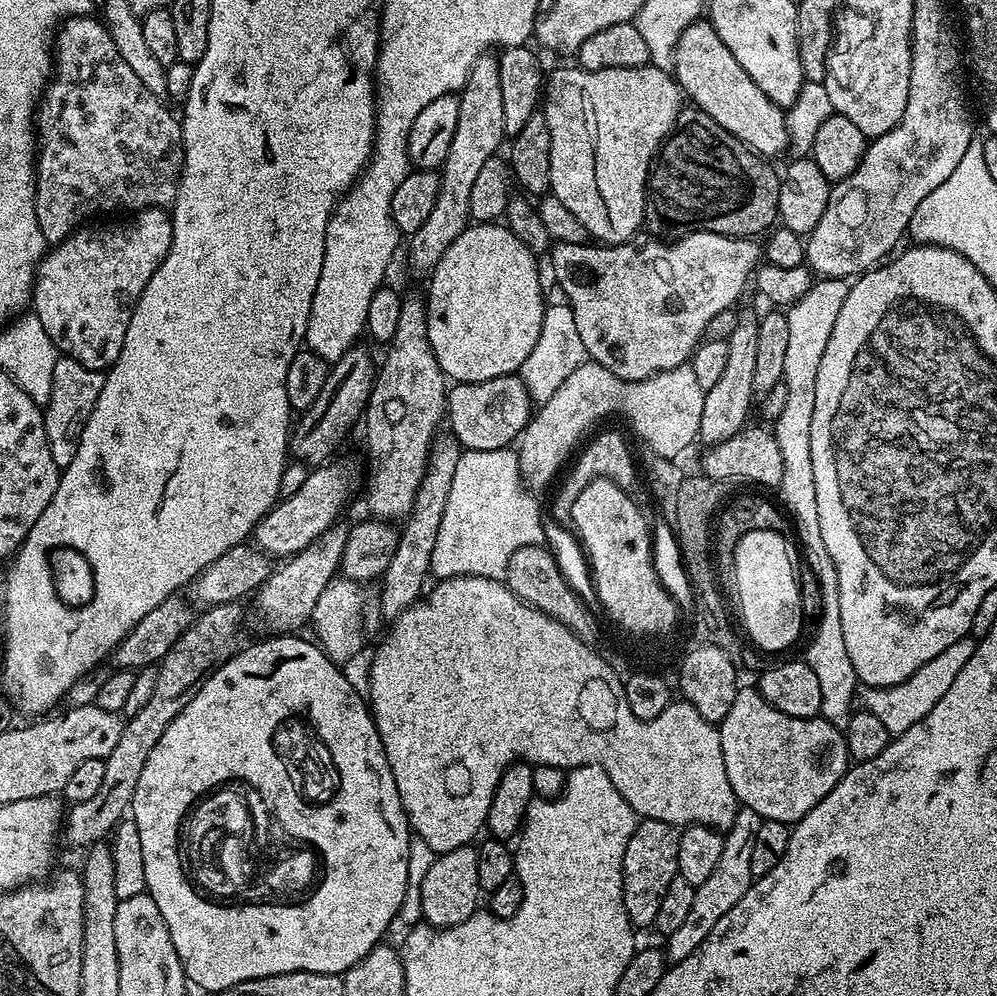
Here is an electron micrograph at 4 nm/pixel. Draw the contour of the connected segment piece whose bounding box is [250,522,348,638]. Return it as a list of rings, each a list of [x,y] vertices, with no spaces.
[[[337,522],[332,527],[325,530],[318,538],[314,538],[314,542],[310,542],[310,546],[306,546],[297,554],[297,556],[289,556],[283,561],[284,564],[277,567],[270,574],[270,578],[266,578],[266,582],[262,582],[262,586],[254,593],[254,601],[252,612],[250,608],[250,624],[252,620],[252,628],[257,632],[257,637],[271,638],[273,636],[282,636],[285,634],[295,633],[296,628],[300,628],[309,623],[312,619],[312,611],[314,610],[314,602],[318,602],[318,597],[322,594],[322,590],[326,590],[326,586],[330,586],[332,580],[337,579],[340,570],[340,559],[342,558],[342,550],[346,550],[346,538],[348,537],[348,528],[343,523]]]

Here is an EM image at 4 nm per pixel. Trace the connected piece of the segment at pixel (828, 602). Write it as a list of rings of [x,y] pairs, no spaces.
[[[800,516],[790,517],[791,527],[796,534],[796,540],[802,548],[802,556],[806,566],[818,581],[822,616],[820,624],[810,642],[804,659],[814,674],[817,675],[821,687],[822,706],[820,716],[829,721],[834,727],[843,731],[849,725],[849,718],[854,711],[854,694],[858,689],[857,672],[853,662],[846,653],[846,642],[842,633],[841,606],[839,605],[838,572],[834,566],[833,556],[826,548],[826,538],[822,538],[822,526],[817,524],[800,524]]]

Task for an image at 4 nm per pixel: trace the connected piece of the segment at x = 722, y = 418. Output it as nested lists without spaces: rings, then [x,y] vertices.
[[[741,315],[737,322],[737,328],[727,339],[729,350],[727,351],[726,366],[719,376],[718,382],[705,391],[699,443],[711,446],[738,434],[740,429],[749,423],[748,411],[752,408],[752,396],[756,392],[754,386],[754,365],[758,355],[758,320],[754,315]]]

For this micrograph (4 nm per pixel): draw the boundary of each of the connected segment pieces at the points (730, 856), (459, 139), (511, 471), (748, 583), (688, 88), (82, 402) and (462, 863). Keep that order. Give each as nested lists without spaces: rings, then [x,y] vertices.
[[[741,807],[734,822],[723,833],[722,854],[714,866],[714,871],[710,873],[710,878],[706,878],[706,882],[696,885],[690,914],[682,921],[682,926],[666,938],[666,944],[668,944],[666,959],[669,965],[682,962],[682,958],[690,958],[690,954],[694,954],[694,950],[698,950],[698,946],[702,946],[702,942],[706,942],[706,938],[710,935],[710,930],[714,930],[718,918],[722,918],[722,914],[727,914],[729,910],[734,910],[734,906],[738,906],[742,894],[746,894],[746,890],[750,890],[754,879],[750,874],[750,857],[760,822],[760,816],[754,814],[754,810]]]
[[[488,50],[481,53],[478,60],[474,62],[474,66],[466,78],[463,88],[458,93],[460,97],[458,127],[454,130],[454,142],[450,142],[450,154],[445,158],[438,172],[440,176],[440,189],[438,190],[437,202],[434,204],[434,210],[431,211],[426,222],[423,222],[421,228],[410,236],[412,245],[408,248],[408,260],[418,271],[424,272],[424,274],[431,273],[436,263],[442,258],[442,254],[446,254],[450,242],[454,242],[454,238],[458,238],[458,234],[462,234],[462,230],[468,227],[470,223],[468,215],[468,211],[470,210],[470,189],[474,186],[474,182],[477,180],[482,166],[486,166],[489,158],[501,151],[500,143],[503,142],[504,135],[506,135],[504,126],[506,114],[504,113],[500,58],[499,55],[493,54],[491,56],[491,54],[492,52]]]
[[[515,447],[464,450],[459,454],[448,480],[448,497],[440,512],[440,525],[434,528],[437,542],[430,554],[431,575],[436,580],[447,576],[504,580],[507,563],[516,550],[545,543],[540,504],[524,485]]]
[[[750,530],[742,534],[732,555],[730,575],[736,579],[736,596],[740,599],[740,620],[748,636],[764,652],[784,652],[800,636],[804,628],[804,604],[800,601],[800,584],[796,581],[796,568],[784,541],[784,532]]]
[[[699,18],[687,26],[678,38],[676,46],[676,64],[674,79],[680,85],[680,91],[688,96],[693,105],[701,108],[722,130],[734,134],[753,152],[765,158],[773,158],[783,148],[789,147],[789,134],[785,120],[785,109],[780,108],[758,86],[754,86],[754,78],[738,66],[734,54],[726,50],[726,42],[718,38],[707,19]]]
[[[61,355],[54,366],[54,386],[50,386],[50,402],[43,405],[46,438],[50,446],[50,454],[54,454],[54,462],[64,469],[74,462],[74,454],[78,454],[78,442],[82,438],[82,430],[98,402],[98,394],[102,394],[105,373],[99,368],[82,366],[74,358]]]
[[[472,844],[458,846],[449,852],[441,852],[436,860],[424,872],[420,880],[420,912],[423,923],[431,924],[434,928],[453,928],[459,924],[467,925],[468,920],[476,912],[476,903],[482,900],[482,893],[478,886],[478,854]]]

